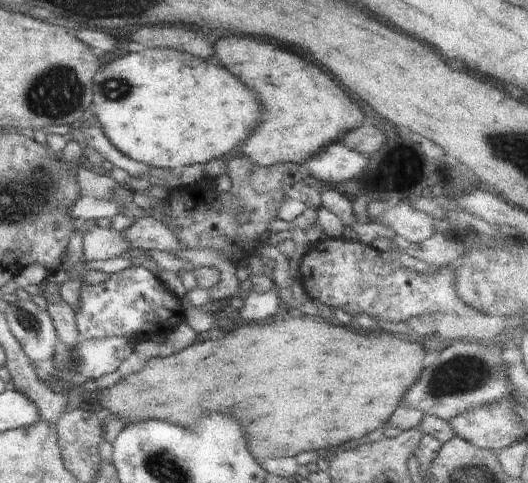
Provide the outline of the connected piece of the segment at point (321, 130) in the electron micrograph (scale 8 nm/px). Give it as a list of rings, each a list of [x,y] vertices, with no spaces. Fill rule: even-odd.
[[[143,26],[133,34],[133,40],[149,48],[170,48],[203,60],[214,58],[227,70],[231,70],[233,62],[233,74],[237,74],[237,78],[241,78],[245,84],[253,86],[263,104],[259,128],[255,130],[253,138],[247,138],[245,146],[237,150],[239,155],[245,155],[255,164],[270,167],[277,163],[295,163],[303,166],[319,150],[337,143],[343,134],[364,124],[363,110],[359,104],[323,68],[319,68],[315,62],[305,62],[303,56],[291,50],[281,46],[275,48],[267,40],[233,36],[233,40],[219,40],[213,50],[213,42],[203,32],[177,26]]]

